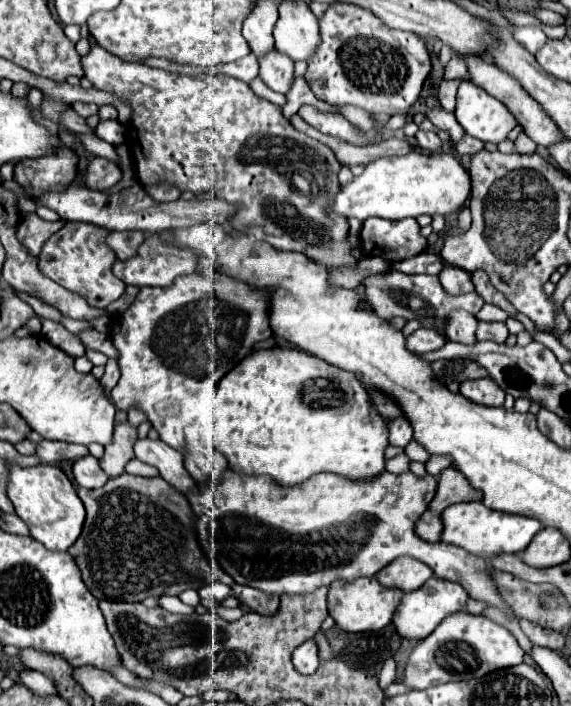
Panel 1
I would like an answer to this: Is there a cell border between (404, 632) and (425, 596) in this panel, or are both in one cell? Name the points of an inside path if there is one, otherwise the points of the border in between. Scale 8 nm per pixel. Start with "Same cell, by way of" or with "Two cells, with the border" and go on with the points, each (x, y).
Same cell, by way of (407, 618)

